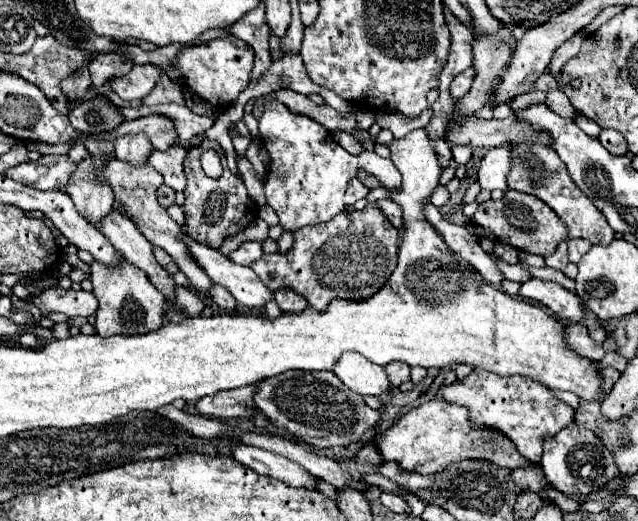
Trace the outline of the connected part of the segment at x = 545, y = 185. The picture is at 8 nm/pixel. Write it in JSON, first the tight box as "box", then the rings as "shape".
{"box":[507,144,615,244],"shape":[[[519,144],[513,146],[513,166],[507,176],[507,184],[513,190],[533,194],[541,198],[545,204],[549,204],[557,216],[569,226],[569,238],[585,238],[591,244],[611,244],[615,240],[615,232],[607,224],[603,212],[583,196],[583,192],[577,188],[577,184],[571,180],[571,174],[567,172],[567,166],[563,160],[559,160],[557,152],[551,148],[539,148],[531,144]]]}

